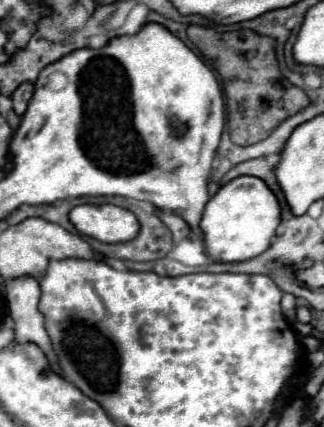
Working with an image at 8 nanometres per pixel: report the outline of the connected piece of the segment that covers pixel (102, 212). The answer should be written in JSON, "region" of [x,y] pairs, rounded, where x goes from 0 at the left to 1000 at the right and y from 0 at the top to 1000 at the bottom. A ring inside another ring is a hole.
{"region":[[[241,480],[216,494],[222,527],[272,555],[321,569],[407,564],[426,550],[426,513],[358,480]]]}

